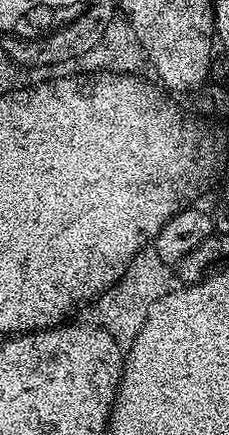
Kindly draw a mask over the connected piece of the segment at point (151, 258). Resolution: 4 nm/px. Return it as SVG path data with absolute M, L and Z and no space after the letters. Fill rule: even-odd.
M154 246L144 247L128 262L121 271L119 280L110 289L76 302L72 306L64 323L70 330L94 330L106 334L111 338L112 345L116 346L119 355L119 366L126 369L136 351L136 342L142 341L144 326L149 327L152 314L160 306L160 302L174 300L174 296L194 292L194 283L200 279L200 272L193 257L184 258L186 278L178 279L168 274L165 262Z

